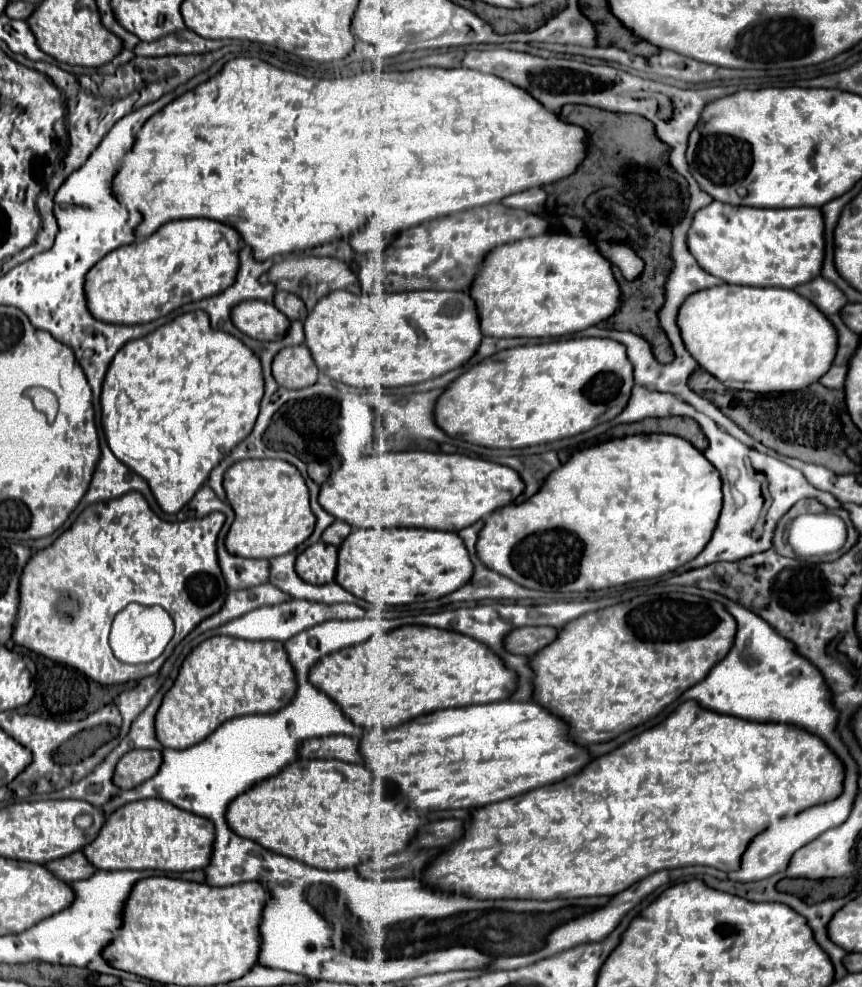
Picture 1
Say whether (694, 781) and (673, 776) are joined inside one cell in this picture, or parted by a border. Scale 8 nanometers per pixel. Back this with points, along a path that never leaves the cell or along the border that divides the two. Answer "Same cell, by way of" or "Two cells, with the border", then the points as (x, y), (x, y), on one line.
Same cell, by way of (683, 779)

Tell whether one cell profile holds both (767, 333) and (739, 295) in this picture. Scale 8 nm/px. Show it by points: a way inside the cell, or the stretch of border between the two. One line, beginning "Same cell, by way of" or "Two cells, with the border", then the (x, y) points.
Same cell, by way of (755, 312)

